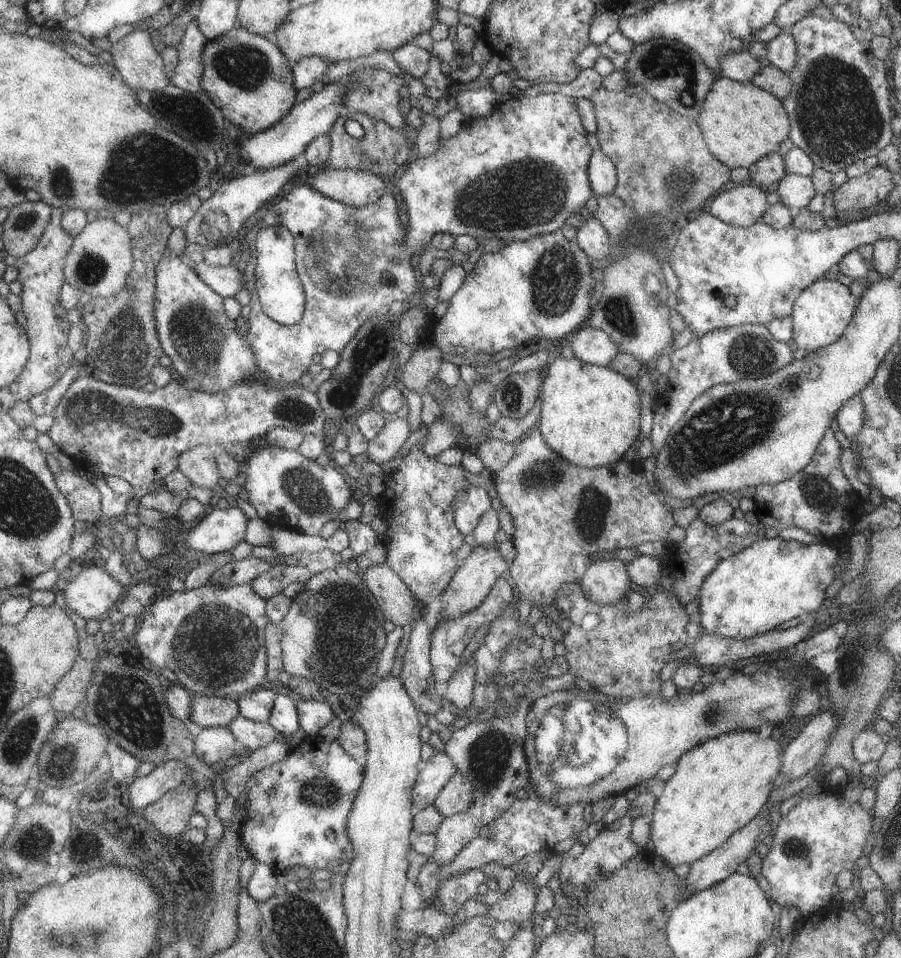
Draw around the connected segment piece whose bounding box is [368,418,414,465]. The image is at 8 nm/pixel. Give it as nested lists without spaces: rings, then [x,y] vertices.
[[[408,418],[390,421],[383,433],[371,441],[368,452],[371,462],[381,465],[397,458],[396,456],[400,454],[400,450],[404,448],[404,444],[408,442],[413,431]]]

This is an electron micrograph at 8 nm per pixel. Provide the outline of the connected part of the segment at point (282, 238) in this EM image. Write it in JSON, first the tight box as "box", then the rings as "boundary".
{"box":[256,226,307,325],"boundary":[[[285,226],[265,228],[257,238],[256,271],[261,303],[268,316],[286,325],[304,320],[307,290],[297,267],[296,237]]]}

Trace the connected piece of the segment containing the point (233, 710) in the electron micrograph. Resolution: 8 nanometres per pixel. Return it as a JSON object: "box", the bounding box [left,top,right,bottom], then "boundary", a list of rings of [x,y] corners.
{"box":[191,695,241,729],"boundary":[[[193,695],[191,722],[204,729],[208,727],[229,727],[241,714],[239,697],[215,697]]]}

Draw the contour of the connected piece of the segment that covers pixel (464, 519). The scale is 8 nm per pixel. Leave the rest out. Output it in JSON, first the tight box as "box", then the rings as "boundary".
{"box":[456,485,494,534],"boundary":[[[471,485],[466,491],[459,494],[456,507],[456,524],[462,532],[474,534],[479,527],[480,519],[494,507],[488,491],[484,488]]]}

